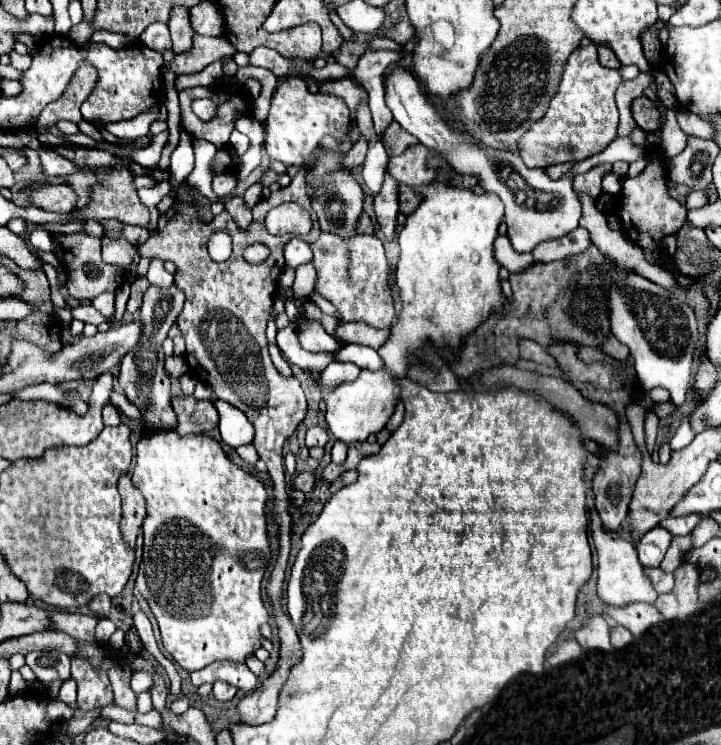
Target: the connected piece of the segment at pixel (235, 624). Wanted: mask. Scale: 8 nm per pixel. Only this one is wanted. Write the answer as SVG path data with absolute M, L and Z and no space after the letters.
M162 430L162 432L154 432L154 434L140 434L138 436L138 444L136 444L136 468L132 472L132 480L136 484L136 488L140 488L140 492L146 498L146 520L142 524L144 530L144 556L140 562L140 572L136 578L136 588L140 590L140 594L146 598L152 614L158 620L160 626L160 634L162 634L162 644L164 650L188 672L192 670L202 670L204 666L216 662L216 660L234 660L234 662L244 662L246 656L254 654L258 648L262 648L260 644L260 626L270 622L270 614L262 602L262 580L266 574L266 568L272 560L272 552L270 552L270 536L268 536L268 518L266 518L266 502L268 502L268 492L264 488L264 484L248 474L246 470L238 468L236 464L232 464L226 454L222 452L220 444L206 436L174 436L174 432L170 430Z

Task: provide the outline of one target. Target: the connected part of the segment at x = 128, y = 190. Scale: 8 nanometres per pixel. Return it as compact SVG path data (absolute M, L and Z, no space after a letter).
M126 166L106 168L110 174L106 180L98 178L98 186L94 188L90 204L80 210L80 214L88 220L112 218L124 224L148 224L148 210L142 206L136 188L132 184L132 174Z

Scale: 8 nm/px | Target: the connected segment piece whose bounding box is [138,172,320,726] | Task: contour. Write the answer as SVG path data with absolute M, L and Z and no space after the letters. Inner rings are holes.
M298 172L288 188L274 190L268 198L260 200L254 206L254 220L248 230L238 230L230 214L223 210L221 214L214 216L212 222L202 224L196 218L196 210L192 204L176 202L166 214L160 216L158 230L152 238L148 238L138 250L142 257L162 258L176 264L176 280L174 286L184 292L186 302L178 316L178 328L182 330L186 338L186 362L190 366L190 372L198 378L204 378L212 388L214 394L242 410L252 426L256 428L254 436L254 448L260 456L260 460L266 462L268 474L274 482L274 498L276 498L276 520L280 524L280 554L276 568L272 572L272 578L268 582L268 594L276 606L276 622L280 628L280 660L276 664L276 670L270 678L262 682L258 690L244 696L238 704L238 712L242 716L244 724L256 726L274 720L278 712L278 700L282 694L282 688L290 676L292 666L302 658L302 646L298 642L298 634L292 626L292 622L282 614L278 602L284 582L284 570L288 562L290 552L290 512L288 512L288 496L286 496L286 478L284 478L284 458L282 458L282 446L288 436L294 434L296 426L302 422L306 414L306 398L300 382L292 378L284 378L272 364L268 350L266 350L266 322L272 312L274 294L278 288L278 276L284 268L284 246L288 242L288 236L272 236L266 230L264 218L268 210L282 202L296 202L306 209L312 219L312 229L305 241L315 242L320 235L320 225L316 222L316 214L311 207L311 200L304 188L304 172ZM214 232L228 232L232 238L232 256L226 262L214 262L208 254L208 240ZM252 244L264 244L270 250L270 256L260 264L250 264L244 258L244 250Z

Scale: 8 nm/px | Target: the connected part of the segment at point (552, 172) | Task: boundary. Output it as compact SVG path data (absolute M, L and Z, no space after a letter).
M568 162L564 164L552 165L545 168L546 173L553 180L559 179L561 176L565 175L570 169L575 165L576 162Z

